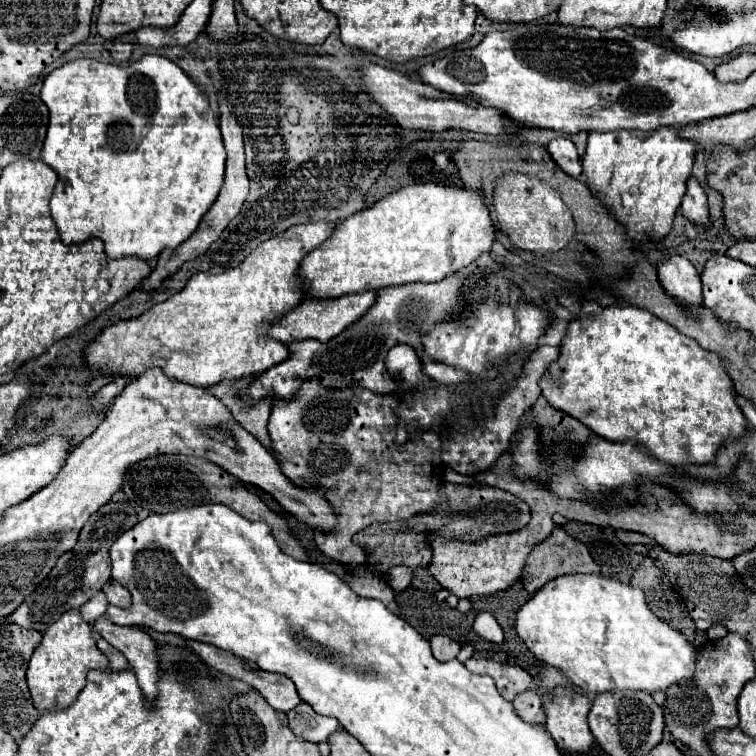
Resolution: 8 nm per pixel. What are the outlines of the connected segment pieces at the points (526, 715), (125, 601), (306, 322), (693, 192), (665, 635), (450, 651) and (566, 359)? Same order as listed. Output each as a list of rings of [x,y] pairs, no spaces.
[[[532,690],[522,692],[520,696],[516,696],[516,700],[512,704],[514,704],[516,714],[524,722],[528,722],[528,724],[544,724],[546,716],[544,716],[542,700],[540,700],[540,696],[536,692],[532,692]]]
[[[110,580],[108,584],[104,584],[102,592],[106,594],[106,598],[108,598],[110,604],[114,604],[114,606],[122,606],[122,608],[130,606],[130,592],[128,592],[120,582]]]
[[[368,290],[362,294],[344,294],[338,298],[304,298],[292,312],[288,312],[276,326],[272,326],[270,336],[284,342],[300,342],[300,340],[320,340],[328,342],[340,332],[344,332],[348,326],[352,326],[356,320],[360,320],[376,302],[378,290]]]
[[[690,176],[688,178],[688,190],[682,198],[682,214],[696,222],[696,224],[708,224],[708,202],[706,202],[706,192],[702,188],[702,184]]]
[[[574,574],[550,580],[542,592],[536,592],[518,610],[516,632],[540,662],[564,670],[572,684],[584,694],[614,690],[642,690],[648,694],[666,692],[672,684],[692,680],[696,668],[696,648],[680,630],[652,614],[640,588],[632,588],[630,584],[600,574]]]
[[[434,636],[430,640],[432,644],[432,652],[434,652],[434,658],[440,660],[440,662],[448,662],[452,658],[456,658],[458,650],[460,650],[460,644],[448,636]]]
[[[610,306],[600,314],[572,320],[560,344],[560,358],[550,364],[540,380],[540,388],[548,404],[572,414],[600,438],[610,442],[638,442],[652,458],[670,466],[714,464],[720,446],[726,440],[746,436],[748,428],[734,398],[732,378],[724,372],[720,356],[704,352],[696,340],[636,306]]]

